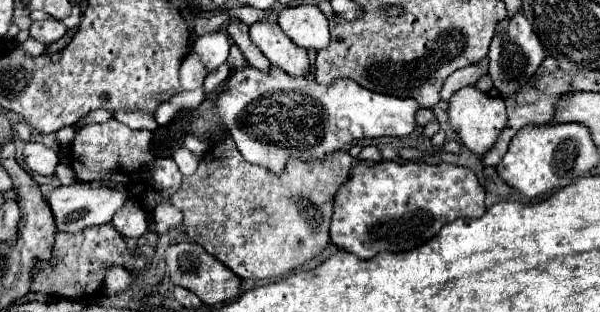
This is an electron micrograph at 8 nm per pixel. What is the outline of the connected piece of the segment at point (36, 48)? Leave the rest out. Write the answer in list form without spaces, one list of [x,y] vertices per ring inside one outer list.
[[[30,37],[30,39],[26,39],[26,41],[22,43],[22,49],[26,49],[26,53],[30,53],[30,55],[34,55],[34,57],[38,57],[38,55],[42,55],[42,53],[44,53],[44,49],[46,49],[46,45]]]

